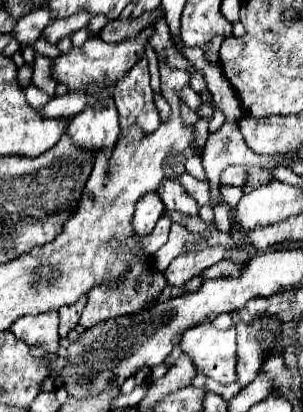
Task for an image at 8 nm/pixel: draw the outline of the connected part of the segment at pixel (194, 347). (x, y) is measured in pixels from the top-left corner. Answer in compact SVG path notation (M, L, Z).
M200 324L184 332L180 348L188 354L198 372L220 384L236 380L236 330L214 330L212 324Z

